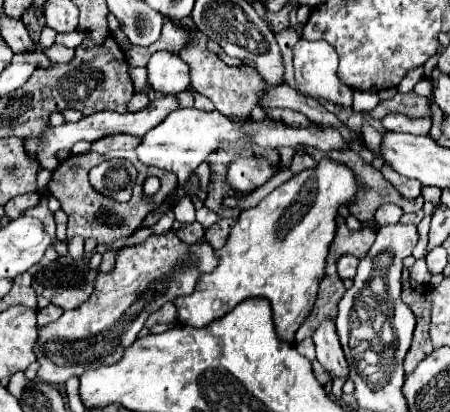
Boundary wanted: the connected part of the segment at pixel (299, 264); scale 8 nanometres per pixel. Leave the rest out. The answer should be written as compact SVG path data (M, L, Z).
M324 158L318 168L296 174L258 206L242 210L228 242L216 252L220 254L220 266L200 276L192 296L176 298L178 322L204 328L228 314L238 302L266 298L272 308L278 338L292 344L296 330L308 318L316 302L328 246L336 234L338 206L350 204L356 192L358 186L352 170Z

